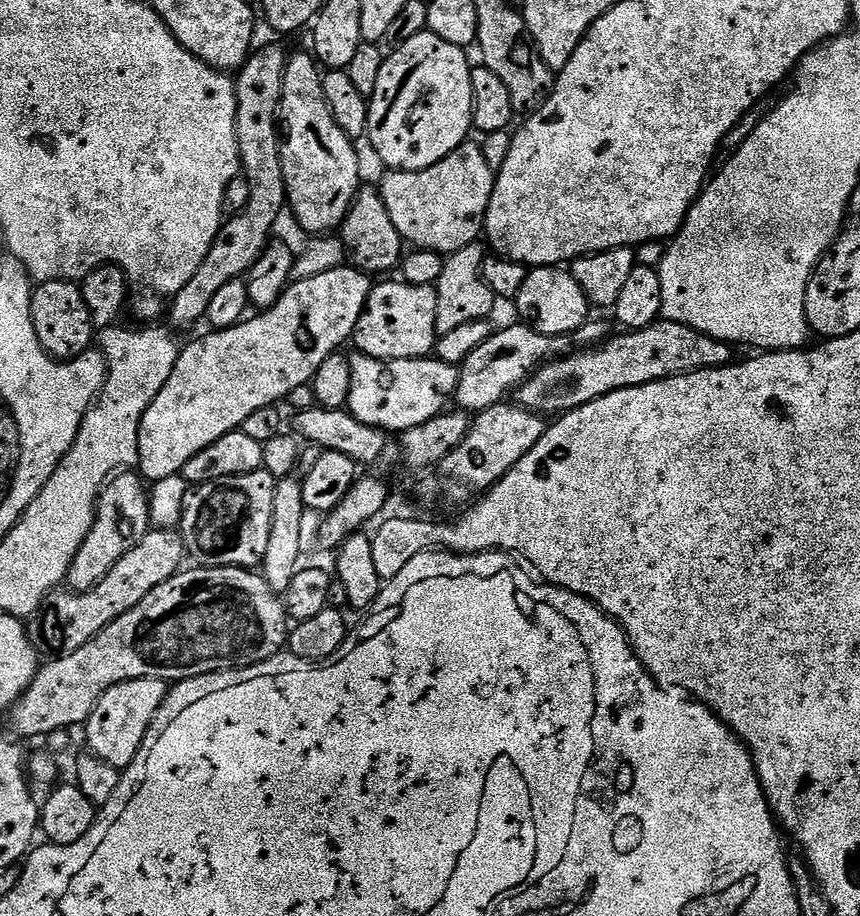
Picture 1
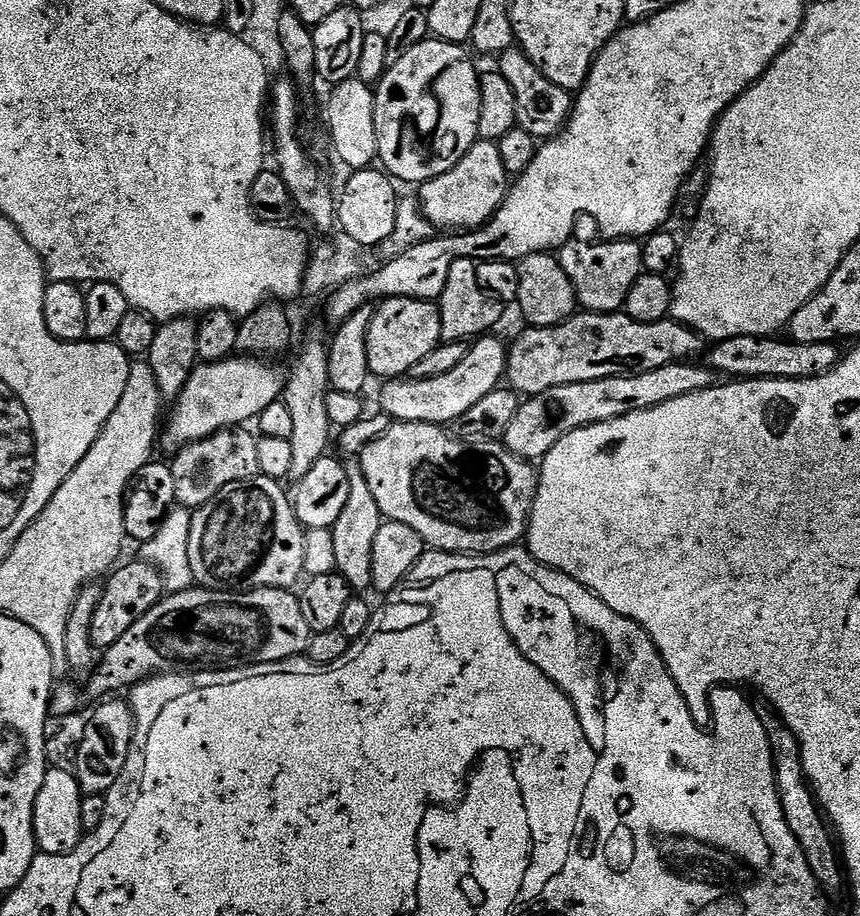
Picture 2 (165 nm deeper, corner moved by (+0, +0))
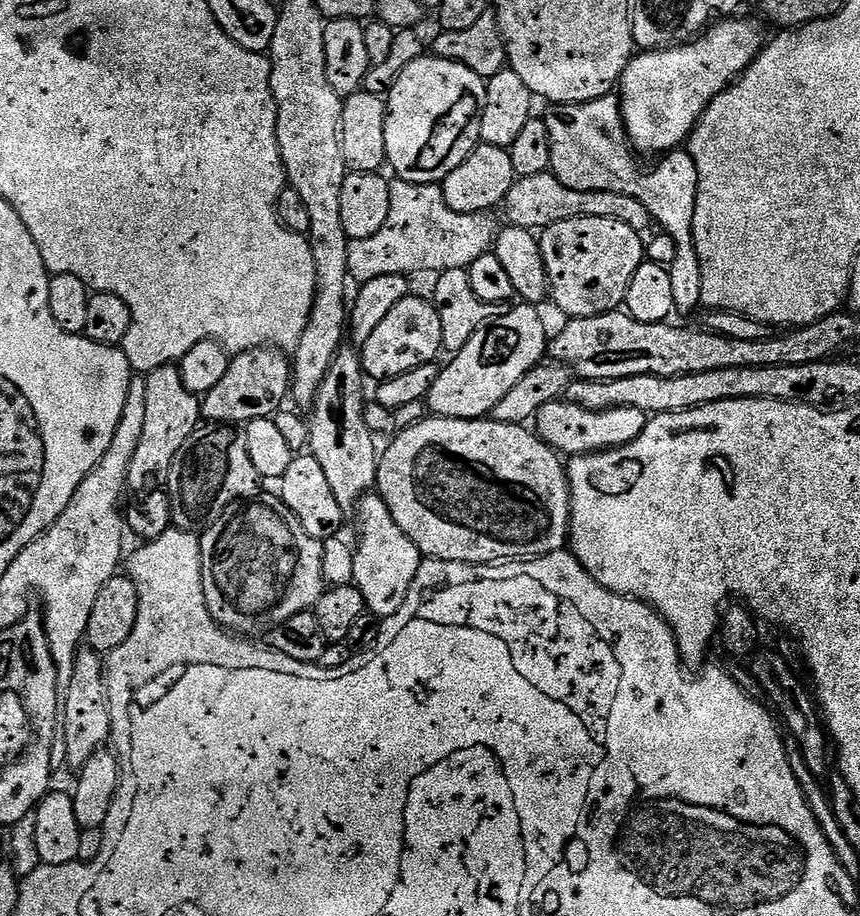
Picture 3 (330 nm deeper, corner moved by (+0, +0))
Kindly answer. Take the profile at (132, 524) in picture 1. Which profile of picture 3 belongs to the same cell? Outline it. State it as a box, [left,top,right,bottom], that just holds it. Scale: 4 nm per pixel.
[62,646,111,770]

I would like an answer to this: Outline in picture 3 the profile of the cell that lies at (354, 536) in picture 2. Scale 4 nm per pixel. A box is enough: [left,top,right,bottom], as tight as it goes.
[308,350,378,514]

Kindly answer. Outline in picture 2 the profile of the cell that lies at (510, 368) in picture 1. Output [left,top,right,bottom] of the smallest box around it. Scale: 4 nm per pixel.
[506,311,701,398]

